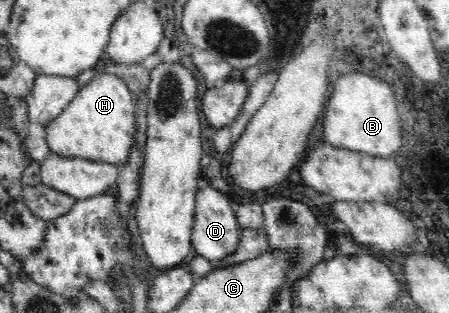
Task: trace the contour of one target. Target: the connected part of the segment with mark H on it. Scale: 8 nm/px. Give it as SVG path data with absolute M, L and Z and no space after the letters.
M97 73L91 81L82 84L76 97L62 110L62 113L45 126L46 135L50 148L49 153L57 153L61 157L78 157L96 162L118 165L120 171L126 163L130 147L132 147L134 133L137 130L137 117L135 101L126 83L120 77L112 73Z

